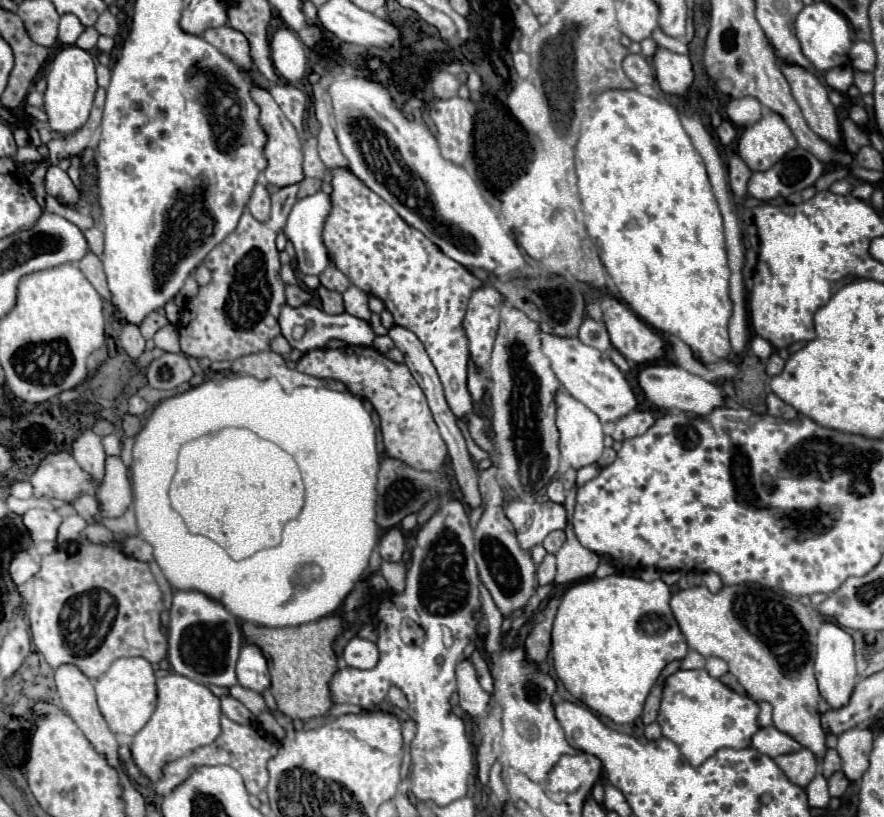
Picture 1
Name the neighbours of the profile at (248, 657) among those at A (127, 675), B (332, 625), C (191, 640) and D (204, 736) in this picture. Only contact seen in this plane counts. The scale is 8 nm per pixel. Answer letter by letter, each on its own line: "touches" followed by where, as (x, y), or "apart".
A: apart
B: touches (264, 658)
C: touches (235, 663)
D: apart

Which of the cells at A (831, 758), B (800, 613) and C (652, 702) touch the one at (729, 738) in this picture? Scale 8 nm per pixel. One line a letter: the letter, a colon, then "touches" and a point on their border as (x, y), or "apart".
A: apart
B: touches (752, 697)
C: touches (659, 702)

